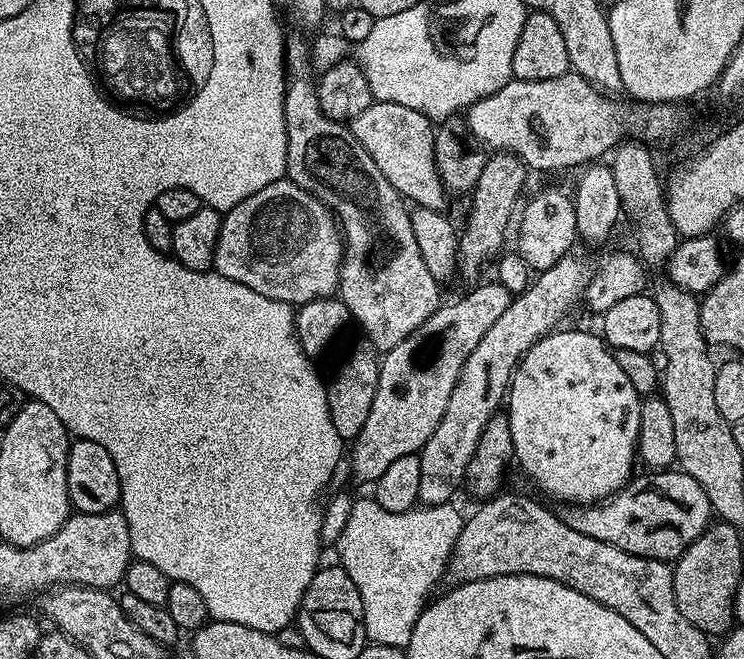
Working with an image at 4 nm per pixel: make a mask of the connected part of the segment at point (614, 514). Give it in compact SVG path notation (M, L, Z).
M656 470L652 477L637 475L607 499L594 504L564 504L558 515L566 526L610 542L626 554L651 560L675 562L713 523L714 513L706 490L683 470Z

